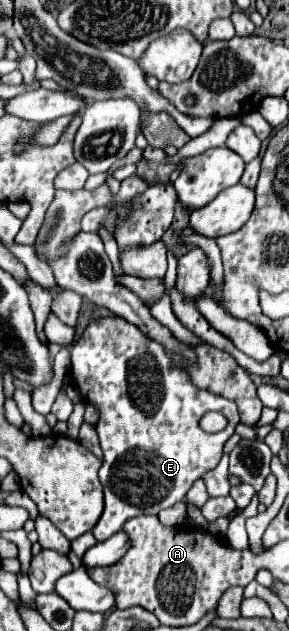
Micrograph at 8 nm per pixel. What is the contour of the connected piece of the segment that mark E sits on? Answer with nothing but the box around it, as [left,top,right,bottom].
[71,315,239,541]

